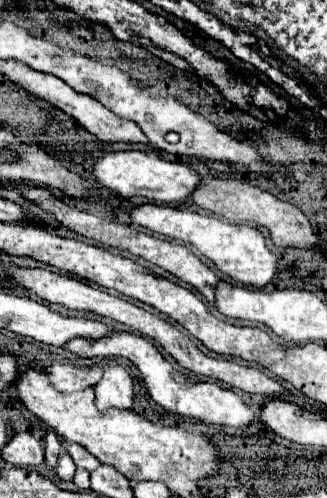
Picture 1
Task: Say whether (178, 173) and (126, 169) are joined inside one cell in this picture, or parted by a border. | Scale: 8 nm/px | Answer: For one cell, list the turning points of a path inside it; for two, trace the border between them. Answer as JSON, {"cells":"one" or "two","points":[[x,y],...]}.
{"cells":"one","points":[[155,168]]}

